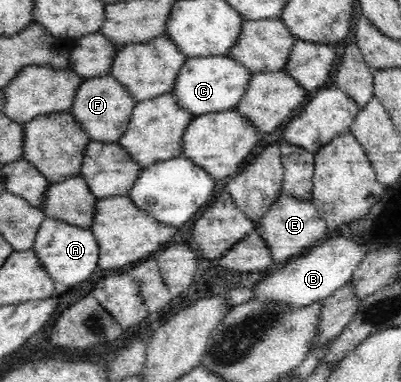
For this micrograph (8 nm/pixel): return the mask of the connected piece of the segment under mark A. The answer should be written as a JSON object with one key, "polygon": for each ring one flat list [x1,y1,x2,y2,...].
{"polygon":[[45,218,35,238,32,250,41,260,43,269,61,288,83,283,98,268,100,247,89,228,77,228,55,218]]}

